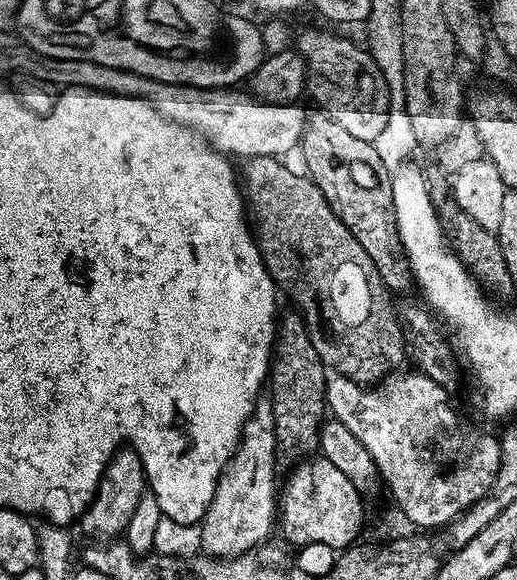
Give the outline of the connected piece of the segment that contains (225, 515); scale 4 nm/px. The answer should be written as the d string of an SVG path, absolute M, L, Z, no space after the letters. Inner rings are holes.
M261 398L258 399L257 405L253 408L253 413L247 418L247 422L243 426L243 430L241 431L241 440L237 444L237 448L233 451L233 456L230 460L228 460L225 464L224 470L219 474L219 478L217 479L217 485L215 486L215 494L211 498L211 506L205 512L205 517L201 520L199 525L201 529L201 552L207 556L215 556L218 558L232 558L234 556L241 556L247 550L251 550L257 544L264 544L266 541L270 539L269 531L274 531L275 528L275 511L277 508L277 504L275 501L275 492L273 496L273 462L278 459L278 451L277 451L277 439L275 438L275 434L273 431L275 430L275 418L273 417L273 406L272 403L268 399Z

